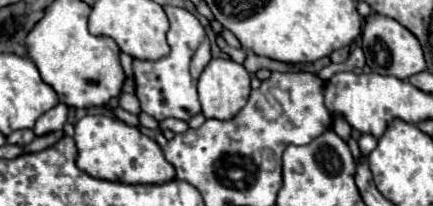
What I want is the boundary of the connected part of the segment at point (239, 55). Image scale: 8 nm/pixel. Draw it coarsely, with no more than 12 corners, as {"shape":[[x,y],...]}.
{"shape":[[220,36],[218,46],[238,64],[244,62],[244,48],[230,48]]}

